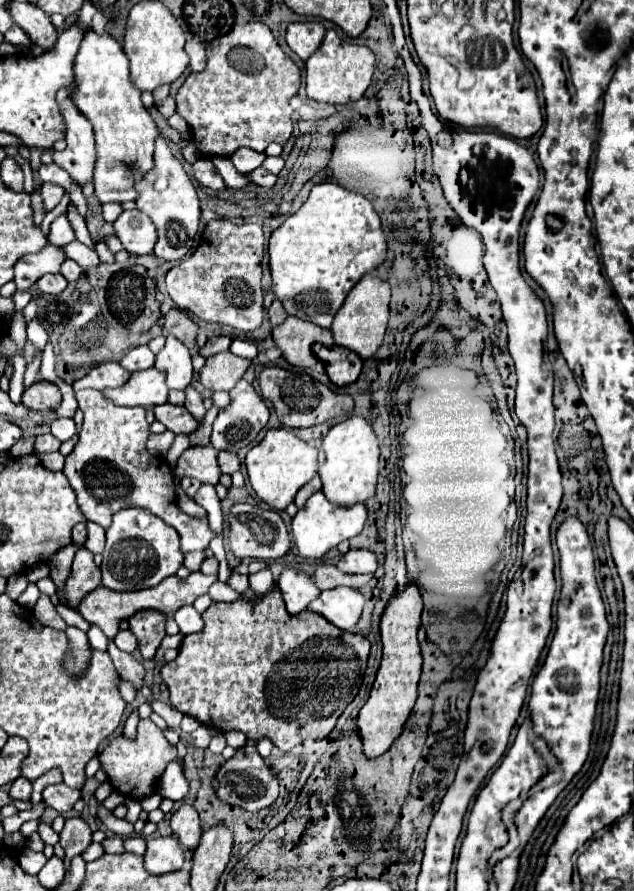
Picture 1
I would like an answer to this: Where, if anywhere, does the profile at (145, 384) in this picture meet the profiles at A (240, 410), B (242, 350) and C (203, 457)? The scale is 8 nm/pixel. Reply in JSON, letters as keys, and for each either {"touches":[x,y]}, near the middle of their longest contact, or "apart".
{"A":"apart","B":"apart","C":"apart"}

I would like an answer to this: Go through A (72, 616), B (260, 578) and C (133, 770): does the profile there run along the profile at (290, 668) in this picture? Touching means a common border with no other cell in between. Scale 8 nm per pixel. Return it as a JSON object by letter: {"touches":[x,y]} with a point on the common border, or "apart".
{"A":"apart","B":{"touches":[261,595]},"C":"apart"}

